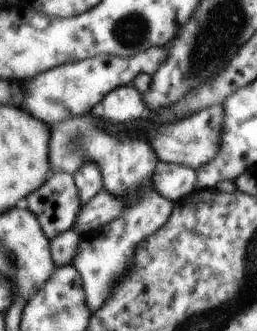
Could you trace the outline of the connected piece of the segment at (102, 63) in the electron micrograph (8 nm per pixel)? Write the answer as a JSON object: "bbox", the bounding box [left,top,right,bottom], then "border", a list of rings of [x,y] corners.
{"bbox":[22,47,166,124],"border":[[[154,47],[140,52],[132,58],[99,54],[80,62],[58,66],[58,68],[48,70],[47,73],[29,78],[22,84],[24,94],[28,94],[28,98],[24,98],[24,102],[22,102],[22,106],[24,106],[24,110],[32,110],[32,114],[36,114],[36,118],[44,118],[44,122],[48,122],[48,124],[58,124],[58,122],[64,122],[78,114],[92,112],[104,100],[106,94],[115,88],[133,85],[140,74],[153,75],[164,60],[166,60],[166,50],[163,47]]]}

